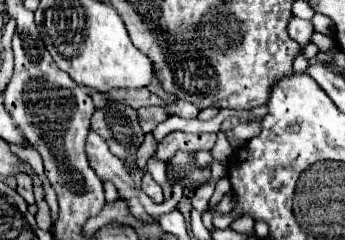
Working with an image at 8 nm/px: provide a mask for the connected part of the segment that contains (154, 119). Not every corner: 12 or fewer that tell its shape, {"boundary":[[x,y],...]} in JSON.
{"boundary":[[161,105],[141,107],[137,111],[143,133],[151,133],[165,121],[167,109]]}

